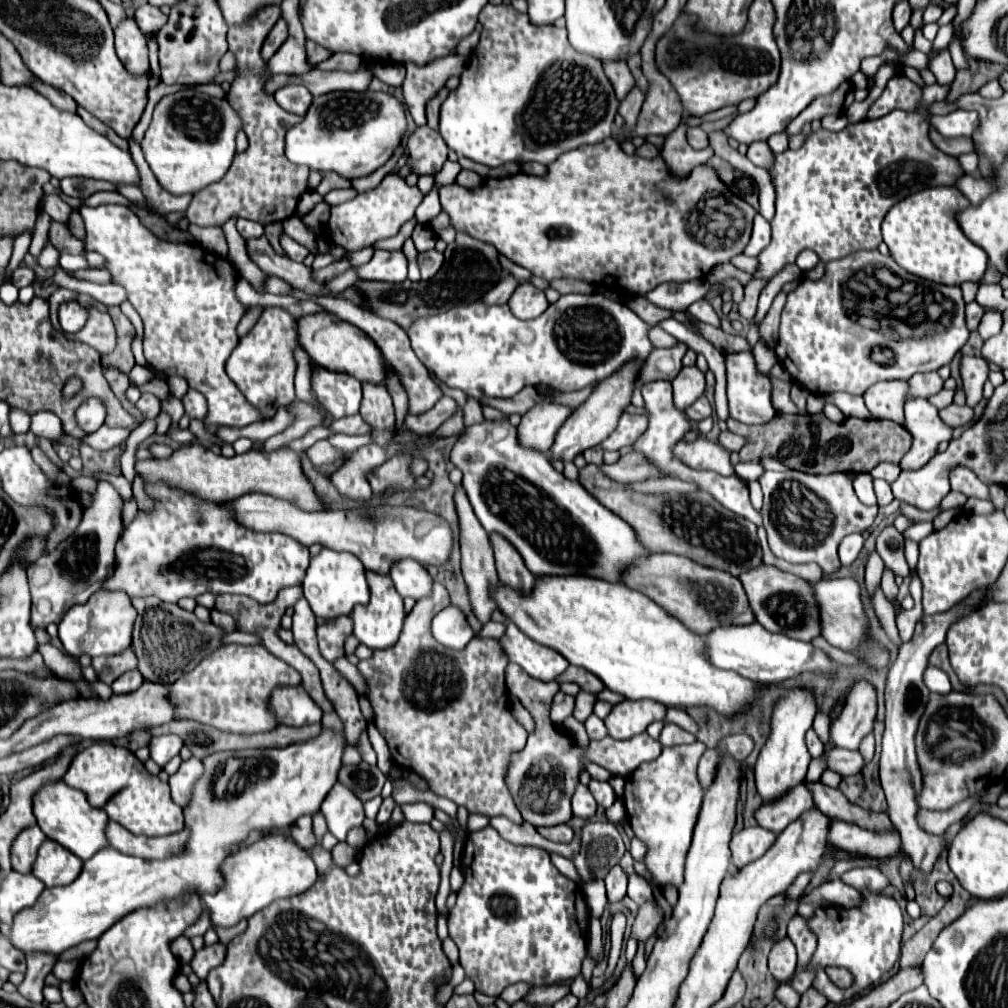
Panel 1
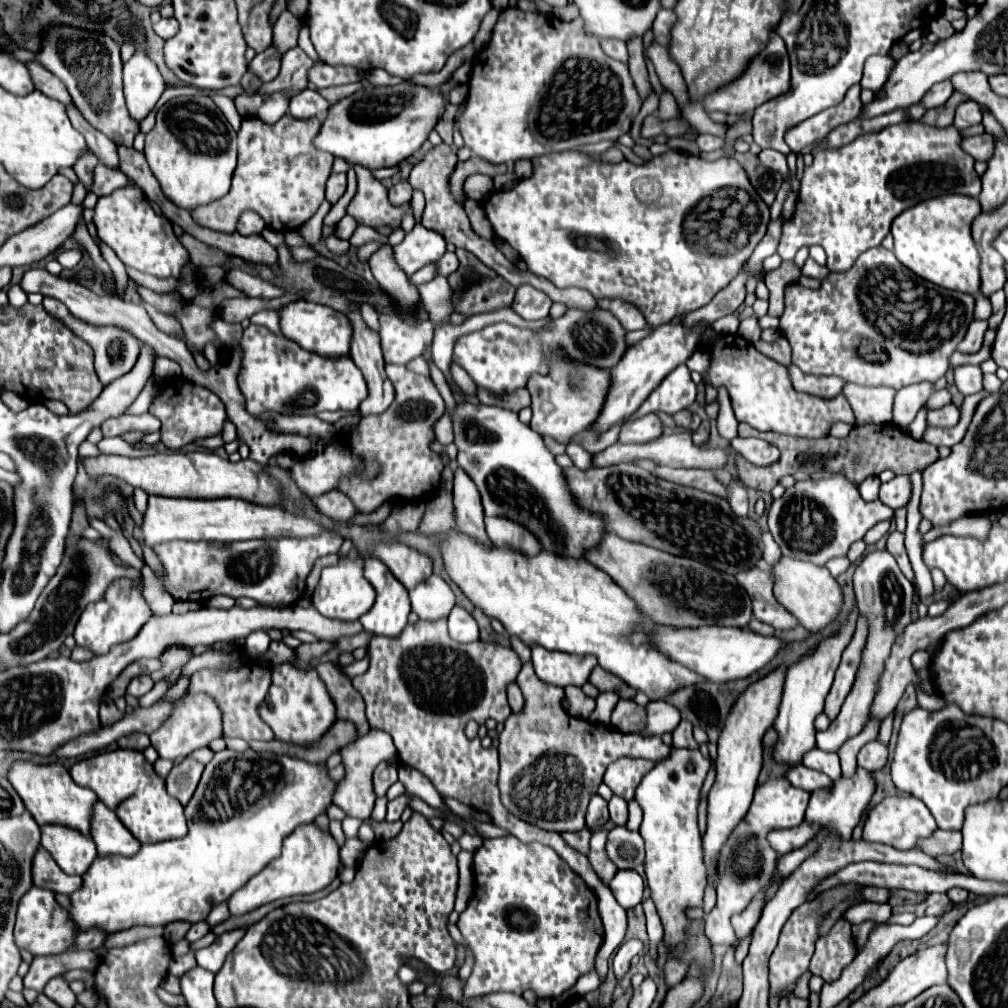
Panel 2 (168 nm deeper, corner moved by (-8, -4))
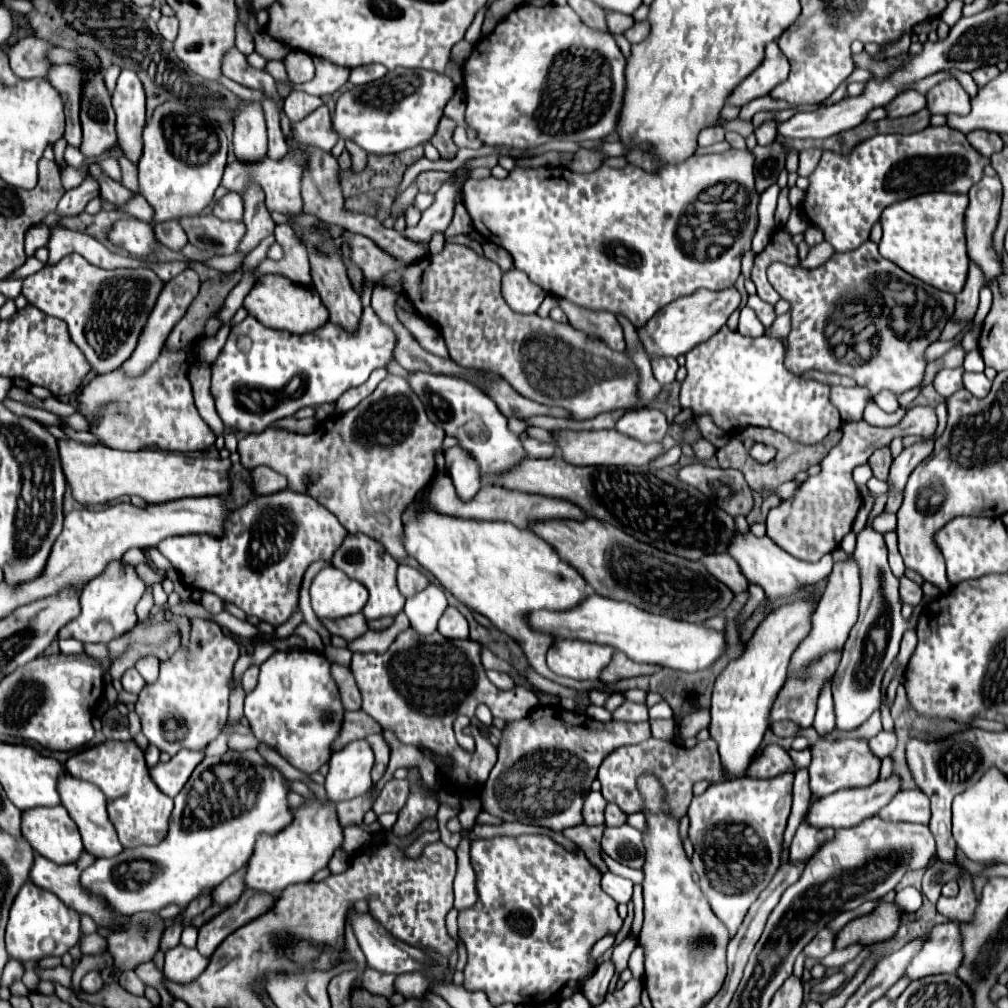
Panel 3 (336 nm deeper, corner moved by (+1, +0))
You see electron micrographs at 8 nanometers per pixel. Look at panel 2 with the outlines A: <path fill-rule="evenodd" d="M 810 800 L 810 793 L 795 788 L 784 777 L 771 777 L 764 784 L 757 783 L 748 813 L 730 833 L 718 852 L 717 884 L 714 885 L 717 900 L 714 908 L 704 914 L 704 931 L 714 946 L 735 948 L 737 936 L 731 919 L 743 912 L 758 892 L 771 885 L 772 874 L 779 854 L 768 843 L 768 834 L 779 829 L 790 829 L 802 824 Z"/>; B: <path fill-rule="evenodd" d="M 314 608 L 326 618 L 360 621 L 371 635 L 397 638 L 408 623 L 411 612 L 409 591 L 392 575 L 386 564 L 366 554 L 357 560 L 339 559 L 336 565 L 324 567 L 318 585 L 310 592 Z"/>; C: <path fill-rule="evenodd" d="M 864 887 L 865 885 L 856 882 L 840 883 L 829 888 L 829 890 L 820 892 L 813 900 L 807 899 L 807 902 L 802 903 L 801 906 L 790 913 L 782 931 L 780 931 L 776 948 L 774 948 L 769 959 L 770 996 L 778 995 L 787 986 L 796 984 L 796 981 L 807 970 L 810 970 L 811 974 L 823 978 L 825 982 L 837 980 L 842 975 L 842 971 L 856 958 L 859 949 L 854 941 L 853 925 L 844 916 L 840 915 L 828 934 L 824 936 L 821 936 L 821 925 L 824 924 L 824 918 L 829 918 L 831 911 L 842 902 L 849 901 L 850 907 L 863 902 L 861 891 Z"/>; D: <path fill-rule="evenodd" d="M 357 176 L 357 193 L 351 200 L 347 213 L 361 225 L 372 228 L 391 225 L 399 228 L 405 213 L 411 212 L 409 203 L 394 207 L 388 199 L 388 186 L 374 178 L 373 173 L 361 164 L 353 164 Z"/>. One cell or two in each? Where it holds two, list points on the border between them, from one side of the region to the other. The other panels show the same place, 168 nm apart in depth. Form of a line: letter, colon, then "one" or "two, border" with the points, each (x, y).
A: one
B: two, border (363, 556), (362, 574), (373, 587), (375, 597), (372, 605), (359, 620)
C: two, border (821, 936), (814, 943), (814, 950), (808, 963), (809, 969)
D: one

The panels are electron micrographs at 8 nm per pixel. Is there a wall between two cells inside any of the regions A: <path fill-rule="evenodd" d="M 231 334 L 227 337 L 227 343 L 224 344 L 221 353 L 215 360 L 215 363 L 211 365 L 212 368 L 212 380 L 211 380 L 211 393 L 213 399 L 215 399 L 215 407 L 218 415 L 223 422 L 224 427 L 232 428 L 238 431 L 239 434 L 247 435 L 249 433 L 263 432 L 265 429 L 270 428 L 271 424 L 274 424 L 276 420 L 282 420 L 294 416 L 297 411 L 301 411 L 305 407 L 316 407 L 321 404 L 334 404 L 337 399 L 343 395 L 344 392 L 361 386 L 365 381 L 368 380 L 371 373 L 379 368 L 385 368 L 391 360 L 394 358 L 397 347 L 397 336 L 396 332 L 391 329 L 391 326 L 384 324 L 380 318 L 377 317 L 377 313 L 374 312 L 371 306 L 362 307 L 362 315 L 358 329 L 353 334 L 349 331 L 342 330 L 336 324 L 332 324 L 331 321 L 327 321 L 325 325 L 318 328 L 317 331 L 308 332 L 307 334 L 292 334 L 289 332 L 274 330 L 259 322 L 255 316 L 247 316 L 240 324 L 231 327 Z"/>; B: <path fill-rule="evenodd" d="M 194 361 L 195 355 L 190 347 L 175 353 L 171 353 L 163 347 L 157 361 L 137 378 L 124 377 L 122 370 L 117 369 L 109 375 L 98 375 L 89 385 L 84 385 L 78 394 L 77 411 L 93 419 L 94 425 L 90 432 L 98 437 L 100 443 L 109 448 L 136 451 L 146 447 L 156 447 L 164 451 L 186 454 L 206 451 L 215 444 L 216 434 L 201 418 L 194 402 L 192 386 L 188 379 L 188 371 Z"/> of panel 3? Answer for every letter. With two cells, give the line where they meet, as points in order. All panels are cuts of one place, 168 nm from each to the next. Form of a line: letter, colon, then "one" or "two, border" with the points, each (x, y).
A: one
B: one

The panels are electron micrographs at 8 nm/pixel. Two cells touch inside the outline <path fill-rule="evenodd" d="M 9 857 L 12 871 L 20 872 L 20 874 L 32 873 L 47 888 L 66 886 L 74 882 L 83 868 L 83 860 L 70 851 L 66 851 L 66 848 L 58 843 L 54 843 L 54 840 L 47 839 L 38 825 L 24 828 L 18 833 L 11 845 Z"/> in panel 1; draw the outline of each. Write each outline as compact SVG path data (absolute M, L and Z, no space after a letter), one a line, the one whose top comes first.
M38 825L24 828L19 832L10 848L12 871L20 872L20 874L31 873L38 849L45 840L47 837Z
M47 839L38 849L31 873L41 880L45 887L52 888L74 882L82 868L83 860L54 843L54 840Z

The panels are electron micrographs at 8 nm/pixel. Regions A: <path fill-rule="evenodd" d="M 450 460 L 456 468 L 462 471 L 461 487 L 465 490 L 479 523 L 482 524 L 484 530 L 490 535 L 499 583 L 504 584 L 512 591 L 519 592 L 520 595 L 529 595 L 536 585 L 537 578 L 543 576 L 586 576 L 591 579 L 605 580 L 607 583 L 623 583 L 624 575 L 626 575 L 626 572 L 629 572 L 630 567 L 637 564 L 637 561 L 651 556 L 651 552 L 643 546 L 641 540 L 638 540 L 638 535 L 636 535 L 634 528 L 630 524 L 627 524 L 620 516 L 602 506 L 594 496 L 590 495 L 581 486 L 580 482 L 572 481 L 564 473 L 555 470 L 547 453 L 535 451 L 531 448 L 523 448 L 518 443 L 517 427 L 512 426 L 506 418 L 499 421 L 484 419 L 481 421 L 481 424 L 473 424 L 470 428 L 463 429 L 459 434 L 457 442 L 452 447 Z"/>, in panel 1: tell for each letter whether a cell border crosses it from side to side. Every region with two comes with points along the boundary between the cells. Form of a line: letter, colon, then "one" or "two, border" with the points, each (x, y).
A: two, border (490, 535), (494, 533), (501, 535), (515, 549), (522, 558), (523, 563), (537, 577)

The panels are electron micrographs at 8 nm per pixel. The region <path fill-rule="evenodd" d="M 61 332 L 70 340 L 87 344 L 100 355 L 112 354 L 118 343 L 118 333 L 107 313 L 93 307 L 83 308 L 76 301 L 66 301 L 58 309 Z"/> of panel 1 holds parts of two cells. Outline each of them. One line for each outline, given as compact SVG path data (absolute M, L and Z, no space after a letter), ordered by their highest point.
M66 301L58 309L58 320L61 332L65 335L79 332L89 317L89 309L83 308L76 301Z
M93 307L89 309L86 325L79 332L67 335L67 338L87 344L102 356L112 354L118 343L118 333L111 316Z

